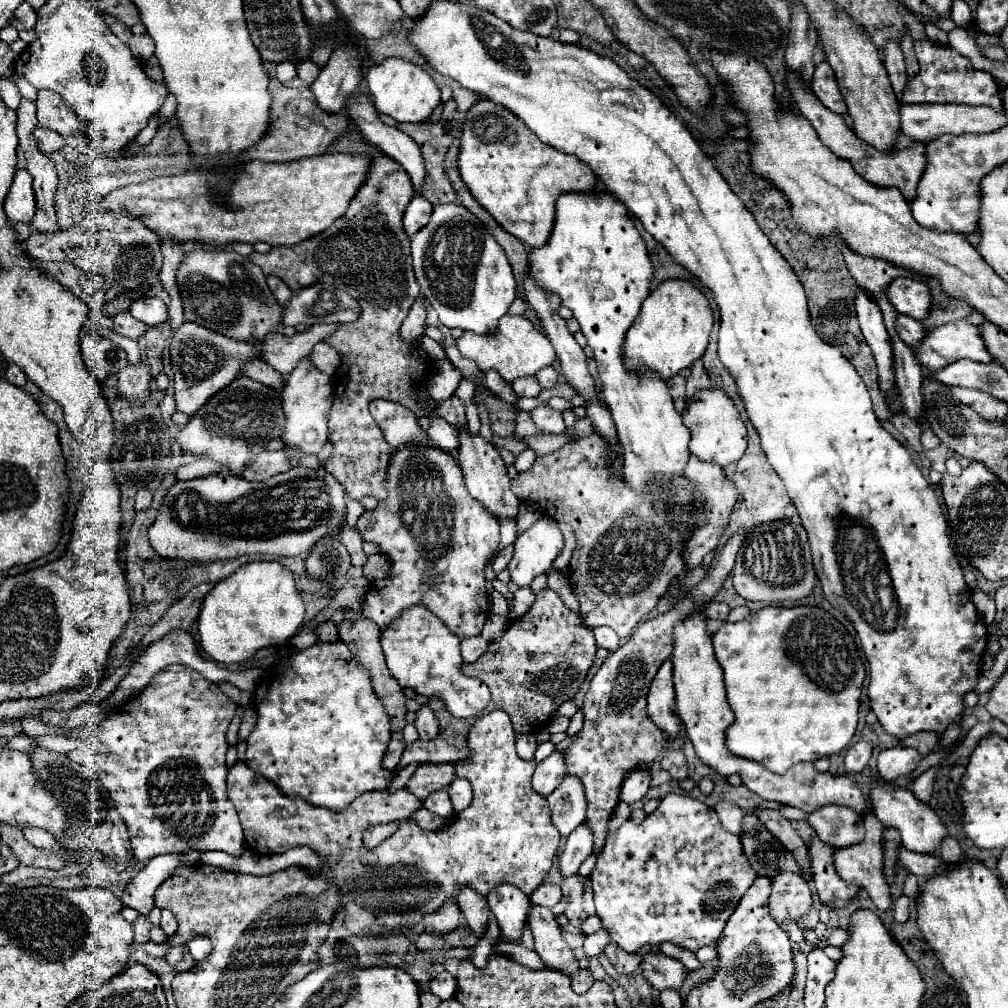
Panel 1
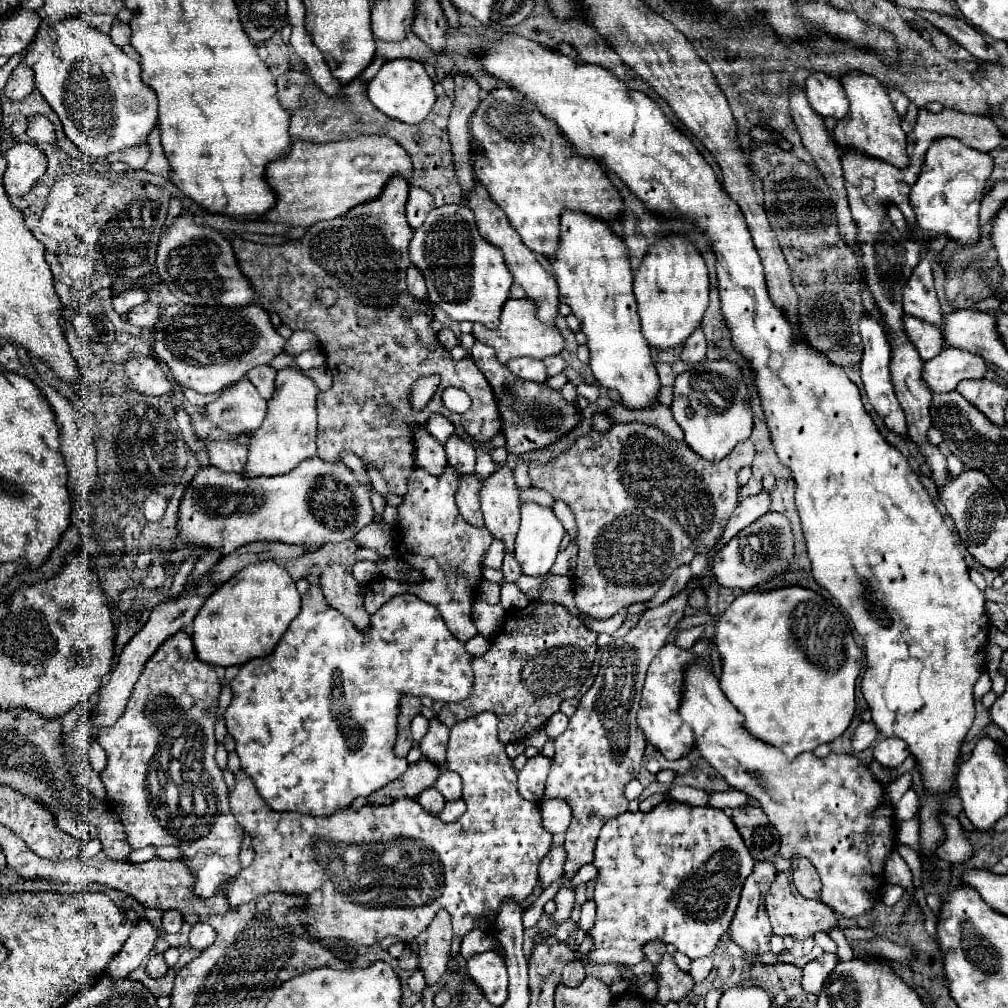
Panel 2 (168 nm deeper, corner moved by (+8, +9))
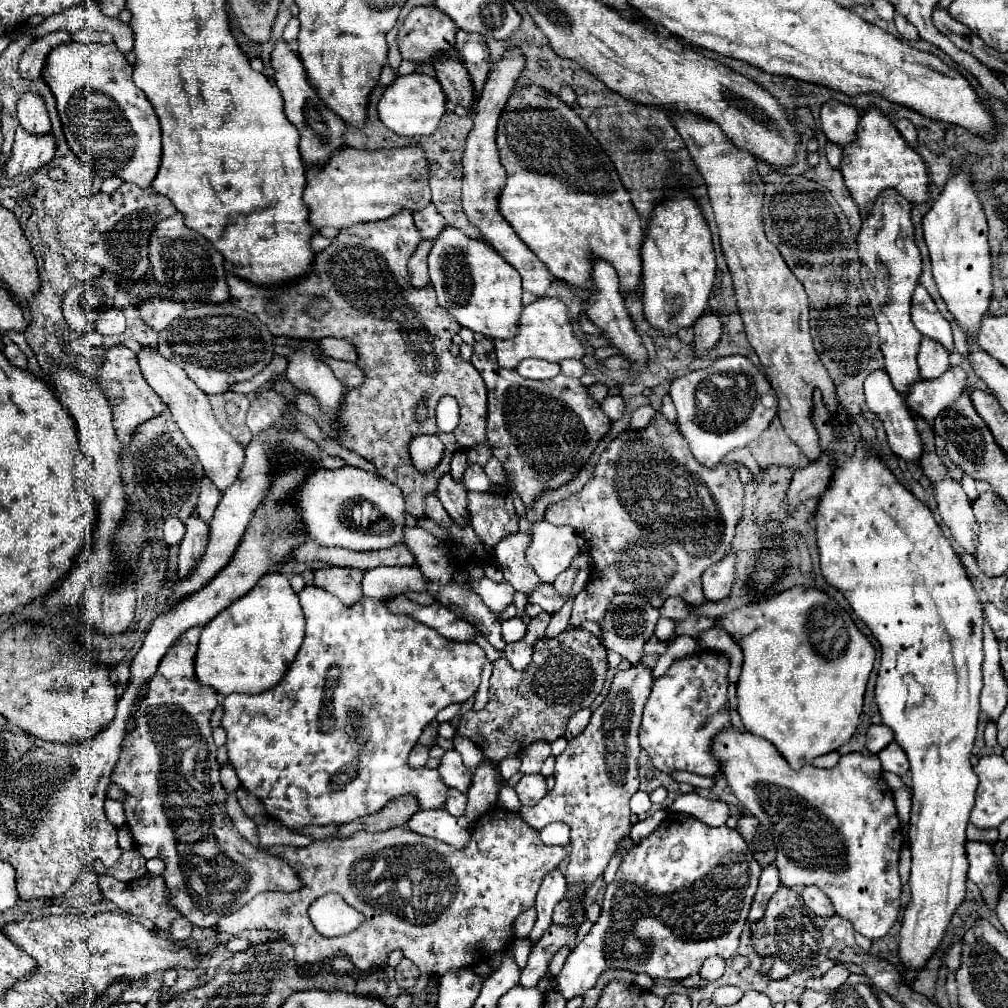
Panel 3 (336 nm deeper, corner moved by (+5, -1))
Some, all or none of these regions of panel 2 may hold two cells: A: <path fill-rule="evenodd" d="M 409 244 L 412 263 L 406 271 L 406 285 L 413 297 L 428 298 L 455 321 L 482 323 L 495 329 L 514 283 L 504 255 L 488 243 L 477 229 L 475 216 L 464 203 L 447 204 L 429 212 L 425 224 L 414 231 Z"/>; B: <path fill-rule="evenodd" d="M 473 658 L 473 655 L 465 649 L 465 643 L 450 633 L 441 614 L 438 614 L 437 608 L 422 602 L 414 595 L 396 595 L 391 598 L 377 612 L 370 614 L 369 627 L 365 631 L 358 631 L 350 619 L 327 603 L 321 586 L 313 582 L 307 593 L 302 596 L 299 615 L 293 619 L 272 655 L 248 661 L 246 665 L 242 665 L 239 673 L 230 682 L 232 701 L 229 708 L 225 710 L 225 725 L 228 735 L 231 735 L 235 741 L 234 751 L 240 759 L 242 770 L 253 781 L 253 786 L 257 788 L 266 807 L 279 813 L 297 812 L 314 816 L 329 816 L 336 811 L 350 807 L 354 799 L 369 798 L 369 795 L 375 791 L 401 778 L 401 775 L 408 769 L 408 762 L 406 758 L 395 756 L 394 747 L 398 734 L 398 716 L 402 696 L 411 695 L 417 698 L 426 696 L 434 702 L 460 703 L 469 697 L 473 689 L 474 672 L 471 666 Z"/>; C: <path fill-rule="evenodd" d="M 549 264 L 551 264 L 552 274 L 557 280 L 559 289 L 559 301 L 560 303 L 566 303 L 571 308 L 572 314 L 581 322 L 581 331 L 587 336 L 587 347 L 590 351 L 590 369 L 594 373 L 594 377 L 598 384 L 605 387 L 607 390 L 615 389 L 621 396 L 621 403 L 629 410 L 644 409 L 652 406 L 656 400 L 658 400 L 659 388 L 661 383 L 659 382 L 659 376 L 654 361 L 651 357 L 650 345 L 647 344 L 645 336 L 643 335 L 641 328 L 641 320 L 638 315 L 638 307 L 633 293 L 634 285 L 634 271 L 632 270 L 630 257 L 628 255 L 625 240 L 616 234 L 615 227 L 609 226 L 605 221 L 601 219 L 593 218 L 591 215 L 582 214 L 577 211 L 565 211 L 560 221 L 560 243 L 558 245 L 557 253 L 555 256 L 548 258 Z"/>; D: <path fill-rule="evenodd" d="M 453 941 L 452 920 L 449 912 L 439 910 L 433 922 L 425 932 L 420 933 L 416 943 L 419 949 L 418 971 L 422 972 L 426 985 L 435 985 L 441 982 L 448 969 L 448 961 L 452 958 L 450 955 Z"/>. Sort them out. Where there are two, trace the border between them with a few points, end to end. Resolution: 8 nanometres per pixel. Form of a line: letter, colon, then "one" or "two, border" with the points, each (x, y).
A: two, border (412, 263), (420, 271), (425, 281), (428, 297)
B: one
C: one
D: one

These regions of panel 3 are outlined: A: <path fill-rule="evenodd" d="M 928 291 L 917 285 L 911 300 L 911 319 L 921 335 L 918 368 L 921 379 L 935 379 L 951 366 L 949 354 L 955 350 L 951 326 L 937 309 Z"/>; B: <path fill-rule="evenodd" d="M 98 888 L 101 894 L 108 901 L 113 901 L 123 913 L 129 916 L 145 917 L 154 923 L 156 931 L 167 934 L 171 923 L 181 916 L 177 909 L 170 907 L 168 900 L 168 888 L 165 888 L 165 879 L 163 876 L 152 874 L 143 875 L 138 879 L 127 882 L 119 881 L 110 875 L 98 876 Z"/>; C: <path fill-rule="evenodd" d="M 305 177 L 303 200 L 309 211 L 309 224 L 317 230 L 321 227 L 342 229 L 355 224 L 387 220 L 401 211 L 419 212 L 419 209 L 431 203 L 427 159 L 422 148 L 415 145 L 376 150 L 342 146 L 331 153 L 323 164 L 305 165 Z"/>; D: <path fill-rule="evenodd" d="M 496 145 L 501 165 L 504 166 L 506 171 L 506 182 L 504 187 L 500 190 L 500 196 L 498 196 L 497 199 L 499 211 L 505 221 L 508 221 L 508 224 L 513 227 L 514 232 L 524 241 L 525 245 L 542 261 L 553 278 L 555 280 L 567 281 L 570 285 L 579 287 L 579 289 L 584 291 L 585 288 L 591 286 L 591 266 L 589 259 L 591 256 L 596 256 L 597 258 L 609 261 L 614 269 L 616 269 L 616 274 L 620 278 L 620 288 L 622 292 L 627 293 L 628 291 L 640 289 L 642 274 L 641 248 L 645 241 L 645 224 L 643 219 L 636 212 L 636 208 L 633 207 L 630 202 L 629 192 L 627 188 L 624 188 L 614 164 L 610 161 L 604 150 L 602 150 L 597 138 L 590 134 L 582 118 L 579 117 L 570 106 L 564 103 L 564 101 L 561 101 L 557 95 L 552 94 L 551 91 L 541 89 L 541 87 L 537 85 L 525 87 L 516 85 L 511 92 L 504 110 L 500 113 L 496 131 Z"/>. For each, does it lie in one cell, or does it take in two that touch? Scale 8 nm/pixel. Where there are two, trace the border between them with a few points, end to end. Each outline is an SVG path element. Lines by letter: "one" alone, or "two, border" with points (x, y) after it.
A: two, border (923, 336), (930, 336), (937, 340), (949, 353)
B: one
C: one
D: one

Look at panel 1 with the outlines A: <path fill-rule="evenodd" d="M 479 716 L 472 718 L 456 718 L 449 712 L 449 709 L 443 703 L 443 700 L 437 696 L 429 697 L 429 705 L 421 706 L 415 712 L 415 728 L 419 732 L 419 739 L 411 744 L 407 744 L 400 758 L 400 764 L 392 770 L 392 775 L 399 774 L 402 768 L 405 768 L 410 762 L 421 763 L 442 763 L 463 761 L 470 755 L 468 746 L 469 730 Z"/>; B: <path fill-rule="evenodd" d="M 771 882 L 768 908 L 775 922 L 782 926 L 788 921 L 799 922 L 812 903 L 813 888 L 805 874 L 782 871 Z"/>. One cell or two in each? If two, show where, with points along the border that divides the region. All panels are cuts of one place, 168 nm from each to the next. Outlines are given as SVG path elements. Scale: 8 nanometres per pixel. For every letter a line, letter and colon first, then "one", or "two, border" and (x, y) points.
A: two, border (429, 705), (439, 724), (439, 729), (435, 736), (426, 740), (419, 739)
B: one

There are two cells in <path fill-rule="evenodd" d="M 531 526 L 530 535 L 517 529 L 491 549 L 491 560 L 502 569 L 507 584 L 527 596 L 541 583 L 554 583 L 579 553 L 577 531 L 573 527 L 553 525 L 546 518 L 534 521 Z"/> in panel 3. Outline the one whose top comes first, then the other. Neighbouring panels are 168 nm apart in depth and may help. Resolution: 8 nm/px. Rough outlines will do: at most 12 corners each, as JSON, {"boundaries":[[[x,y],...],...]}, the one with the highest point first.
{"boundaries":[[[546,518],[531,526],[525,558],[552,584],[579,553],[577,531]],[[517,529],[491,549],[507,584],[527,596],[541,584]]]}

